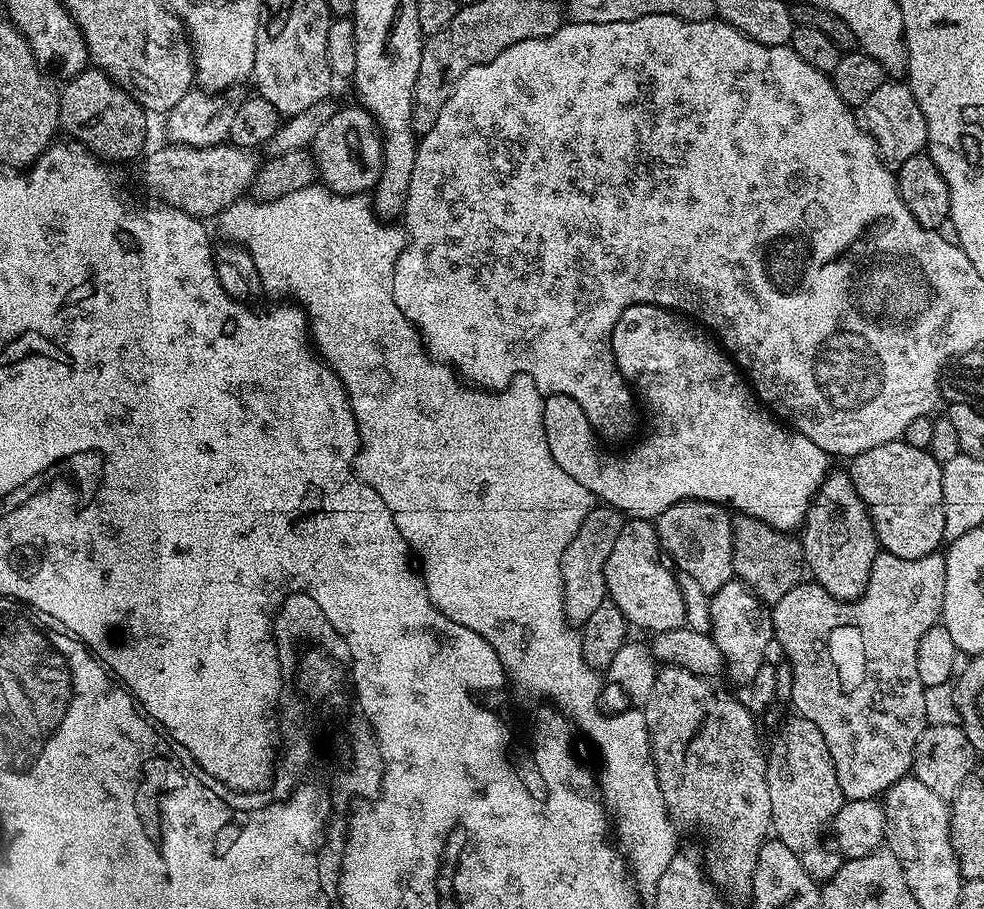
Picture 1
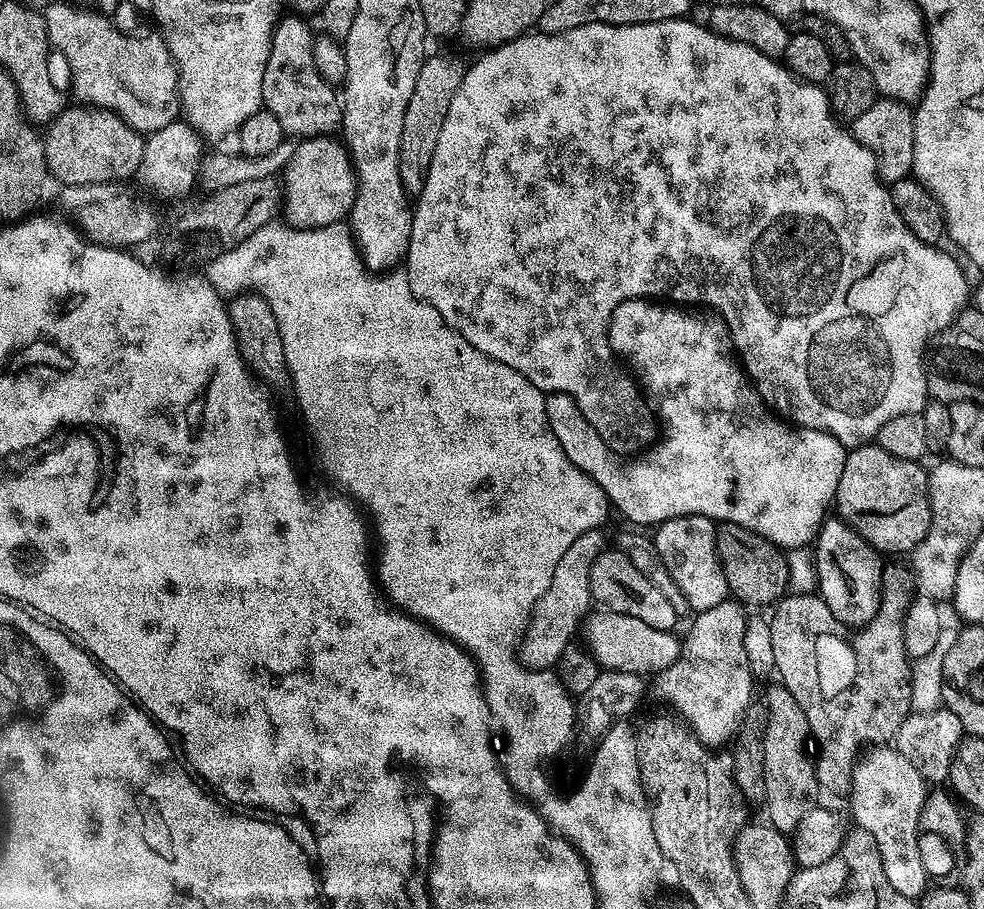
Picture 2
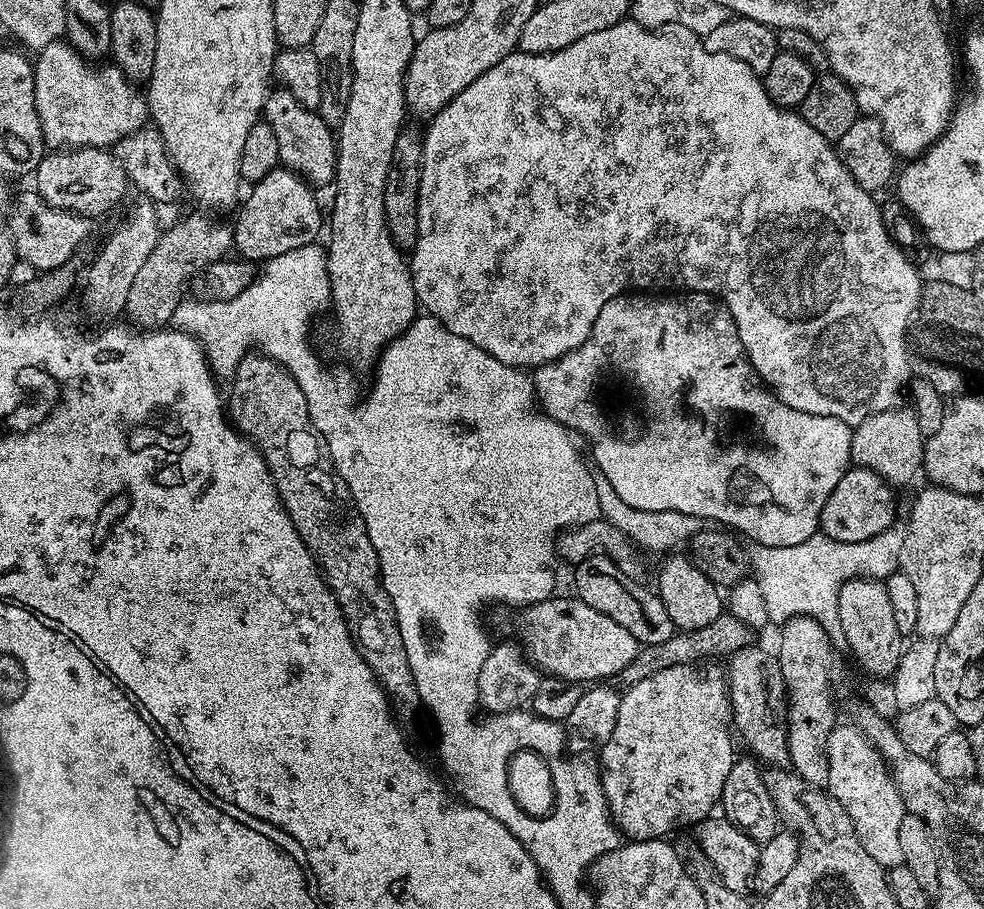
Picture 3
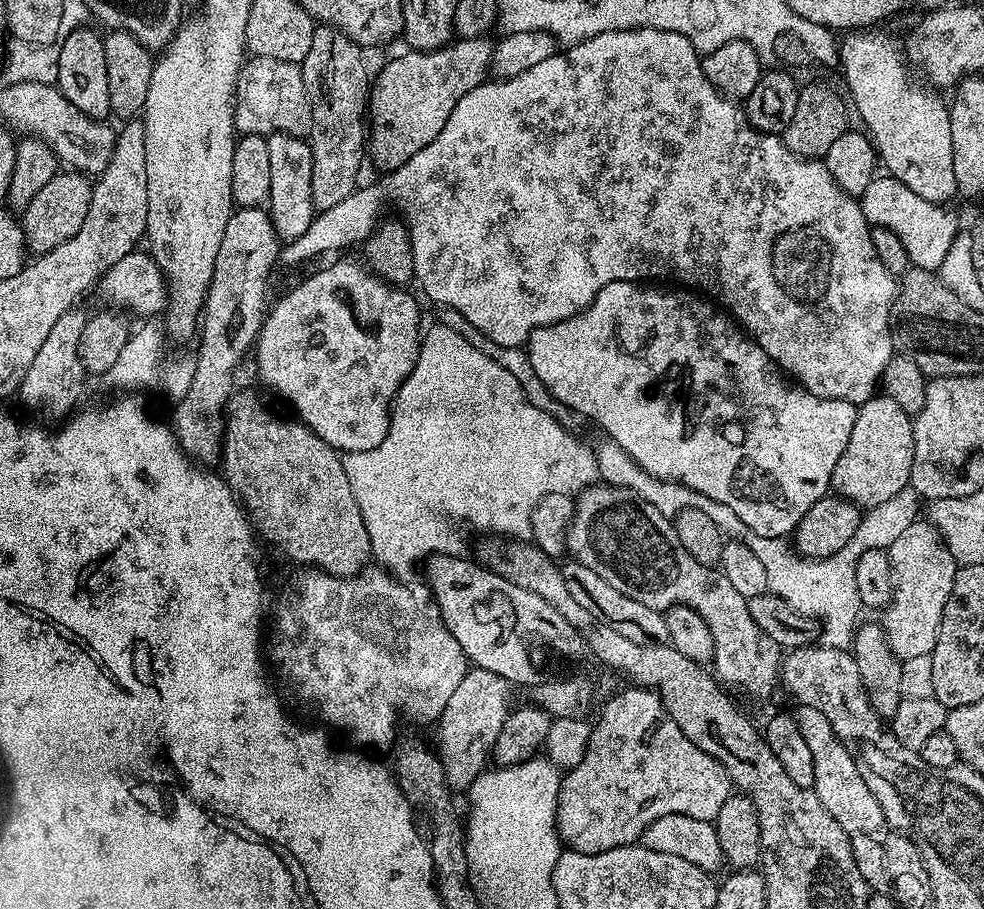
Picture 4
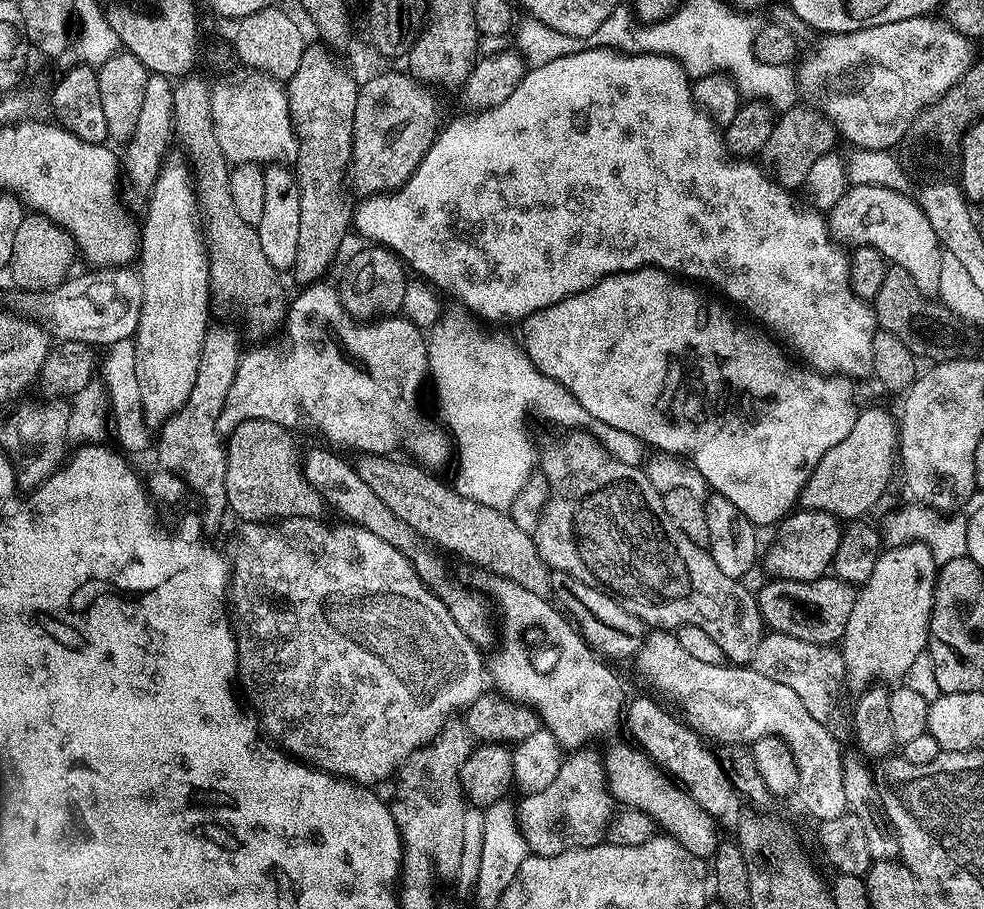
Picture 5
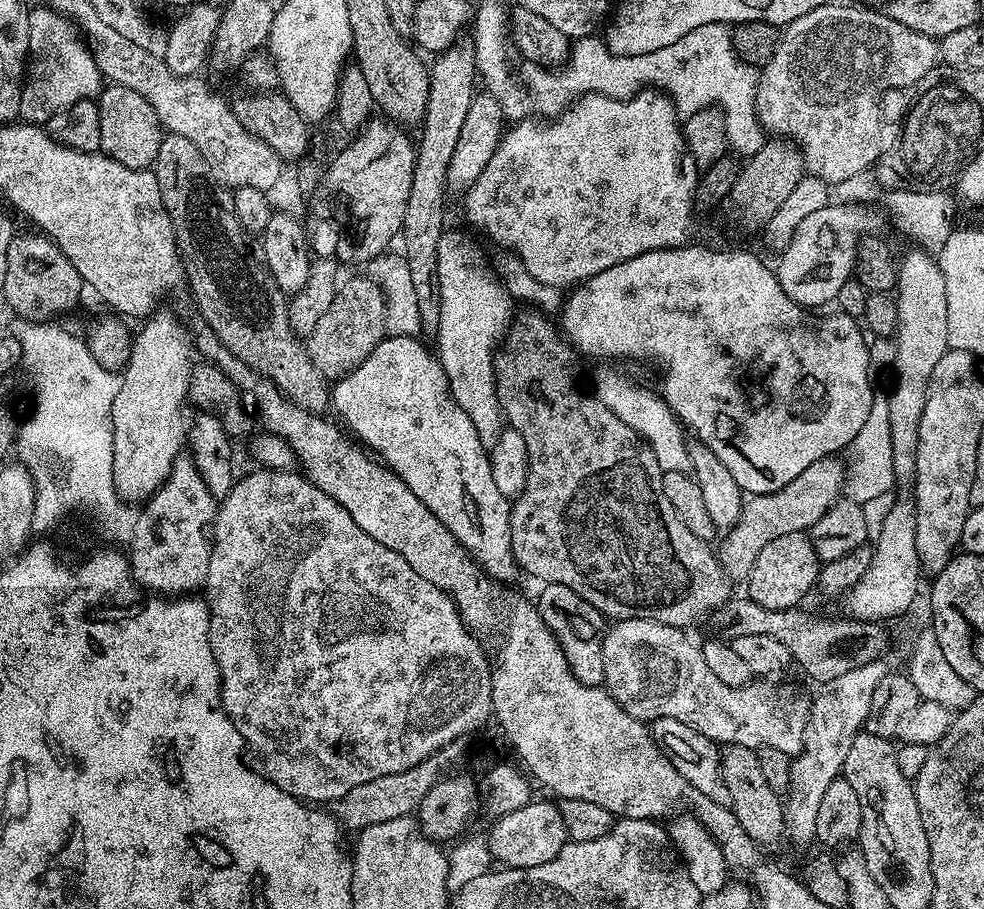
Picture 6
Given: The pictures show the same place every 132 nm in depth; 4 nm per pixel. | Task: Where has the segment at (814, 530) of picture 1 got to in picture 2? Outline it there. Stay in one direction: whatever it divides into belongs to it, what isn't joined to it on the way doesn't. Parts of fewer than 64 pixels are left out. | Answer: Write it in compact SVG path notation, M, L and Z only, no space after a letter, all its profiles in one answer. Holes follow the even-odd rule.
M839 518L825 519L814 541L818 594L830 606L830 614L849 630L859 630L876 617L882 601L880 579L884 576L881 553Z

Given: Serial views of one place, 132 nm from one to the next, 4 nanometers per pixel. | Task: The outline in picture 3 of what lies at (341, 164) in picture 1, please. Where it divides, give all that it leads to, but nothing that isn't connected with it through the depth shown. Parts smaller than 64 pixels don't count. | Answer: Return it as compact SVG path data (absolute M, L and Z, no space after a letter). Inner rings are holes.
M278 166L266 174L266 178L255 181L252 188L243 197L239 205L240 213L234 219L232 230L232 242L235 251L245 261L263 262L274 258L278 254L286 254L295 248L301 248L307 244L317 243L316 235L320 227L325 227L326 216L320 213L320 204L312 193L313 185L297 172L289 168Z

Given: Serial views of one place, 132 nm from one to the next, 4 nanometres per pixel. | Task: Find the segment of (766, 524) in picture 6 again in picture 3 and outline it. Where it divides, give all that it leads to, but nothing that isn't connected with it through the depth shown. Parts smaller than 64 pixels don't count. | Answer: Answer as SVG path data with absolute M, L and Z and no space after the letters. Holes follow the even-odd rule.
M897 406L870 414L852 430L852 464L874 470L893 486L908 484L924 467L924 442L922 430L918 430L918 418L911 407Z

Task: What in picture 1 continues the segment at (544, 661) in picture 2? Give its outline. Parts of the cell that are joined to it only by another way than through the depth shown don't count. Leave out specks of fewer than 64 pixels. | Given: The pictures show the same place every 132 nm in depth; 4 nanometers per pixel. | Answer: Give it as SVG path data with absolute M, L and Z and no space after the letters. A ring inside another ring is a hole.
M593 506L590 514L582 522L578 534L566 546L566 554L562 554L562 582L564 583L564 613L573 626L582 626L598 606L608 599L606 590L606 558L610 558L610 550L614 550L614 541L622 530L625 517L616 508Z

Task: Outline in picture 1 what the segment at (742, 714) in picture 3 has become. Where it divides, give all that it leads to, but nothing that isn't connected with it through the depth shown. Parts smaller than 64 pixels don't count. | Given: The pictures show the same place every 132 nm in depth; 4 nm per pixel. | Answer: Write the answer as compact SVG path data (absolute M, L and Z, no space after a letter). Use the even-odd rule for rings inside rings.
M792 714L780 728L772 749L767 749L768 769L766 782L770 786L771 831L802 862L802 866L817 882L831 878L840 868L842 857L835 847L820 844L832 819L844 805L842 786L838 786L838 774L834 770L834 758L822 738L822 730L805 716Z

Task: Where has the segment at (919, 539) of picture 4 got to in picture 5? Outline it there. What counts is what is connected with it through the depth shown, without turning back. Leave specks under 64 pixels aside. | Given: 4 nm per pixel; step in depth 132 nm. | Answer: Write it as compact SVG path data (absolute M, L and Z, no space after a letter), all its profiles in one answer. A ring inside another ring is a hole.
M926 543L881 551L878 562L874 562L874 574L856 593L854 611L850 614L850 622L846 622L842 637L844 675L849 689L868 690L877 682L899 681L906 676L914 660L926 652L937 571L933 549Z

